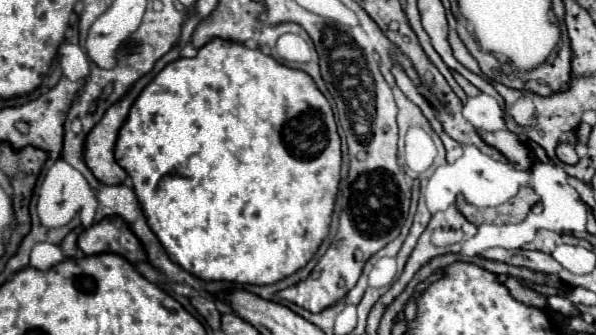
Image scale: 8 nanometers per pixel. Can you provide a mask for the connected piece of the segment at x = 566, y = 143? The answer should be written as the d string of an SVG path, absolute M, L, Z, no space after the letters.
M573 136L571 140L563 140L557 144L557 156L559 160L563 160L565 164L575 164L579 160L577 154L577 138Z

